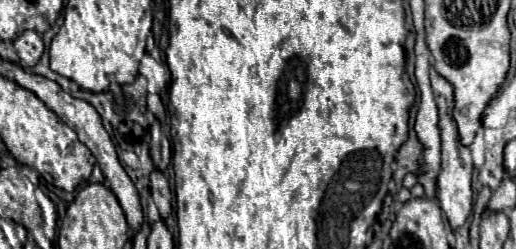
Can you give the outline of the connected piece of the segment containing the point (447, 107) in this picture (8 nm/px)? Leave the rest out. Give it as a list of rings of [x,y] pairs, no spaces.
[[[433,68],[429,70],[429,74],[431,74],[431,86],[433,86],[435,102],[437,102],[437,108],[439,108],[439,128],[441,128],[441,142],[443,142],[441,174],[439,174],[439,180],[437,180],[437,188],[439,188],[437,190],[437,200],[439,200],[439,208],[443,210],[443,216],[445,216],[449,228],[455,232],[457,228],[461,228],[465,224],[467,216],[472,211],[473,161],[469,148],[459,142],[457,124],[451,118],[451,110],[453,110],[453,88],[451,88],[451,84],[445,78],[441,78]]]

